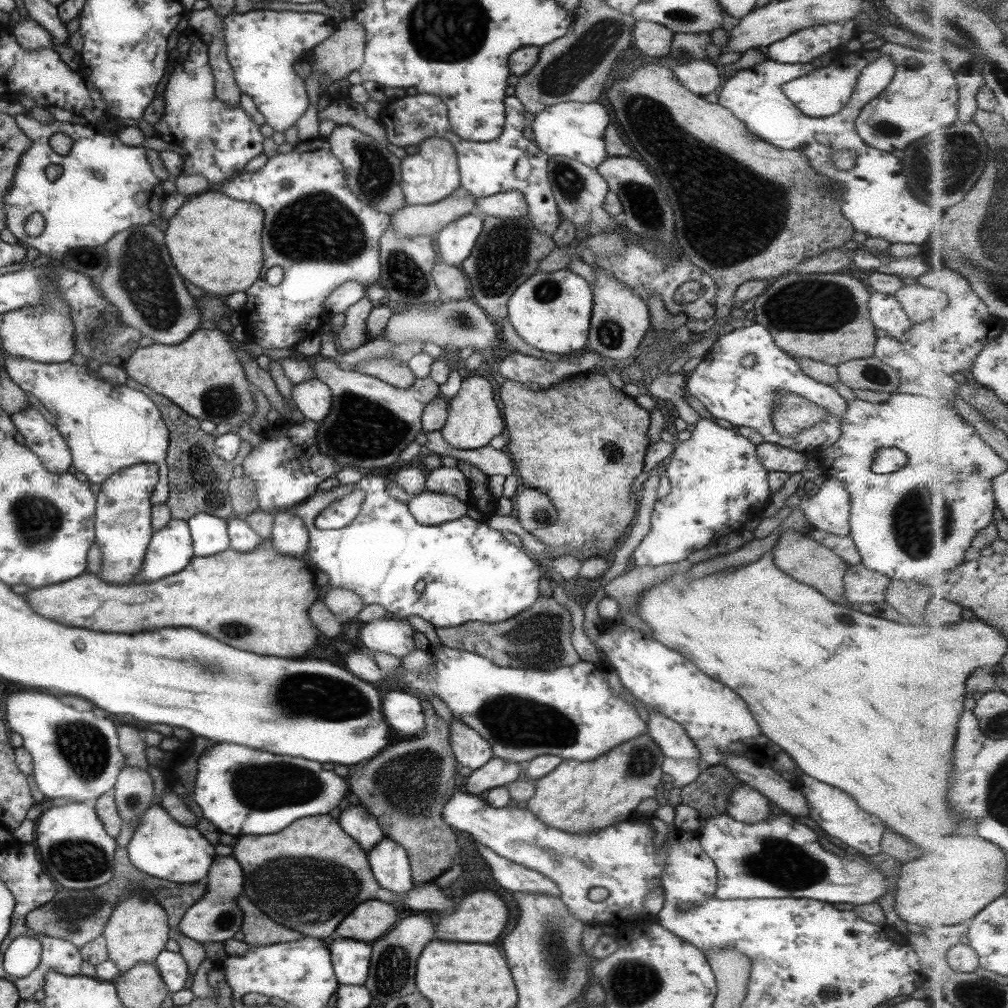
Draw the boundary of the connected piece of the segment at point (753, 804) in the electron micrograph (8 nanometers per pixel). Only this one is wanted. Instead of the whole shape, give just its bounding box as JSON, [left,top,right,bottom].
[725,787,771,824]

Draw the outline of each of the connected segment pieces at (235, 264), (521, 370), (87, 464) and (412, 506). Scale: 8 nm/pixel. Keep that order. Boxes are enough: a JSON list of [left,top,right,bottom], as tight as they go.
[[165,190,263,299],[497,353,603,389],[3,353,169,504],[407,491,467,525]]

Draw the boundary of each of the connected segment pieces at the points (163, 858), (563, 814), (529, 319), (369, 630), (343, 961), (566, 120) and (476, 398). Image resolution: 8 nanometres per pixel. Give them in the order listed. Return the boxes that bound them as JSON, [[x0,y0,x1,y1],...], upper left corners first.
[[126,805,214,883],[525,733,666,834],[507,269,592,355],[359,617,415,659],[327,936,370,986],[529,101,609,168],[438,376,504,450]]

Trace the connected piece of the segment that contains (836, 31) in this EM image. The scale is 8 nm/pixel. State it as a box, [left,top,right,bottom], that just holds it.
[766,19,856,64]

